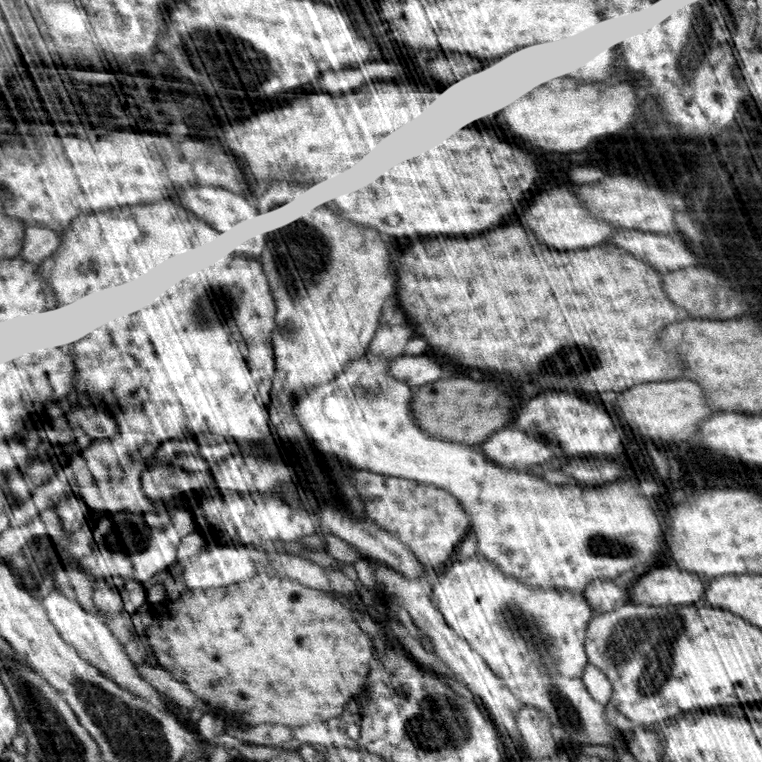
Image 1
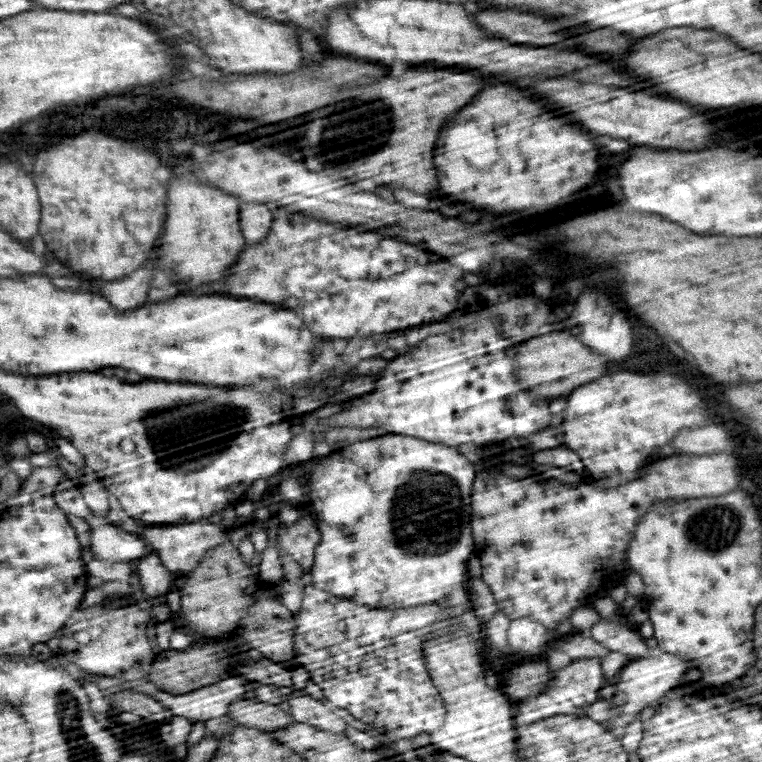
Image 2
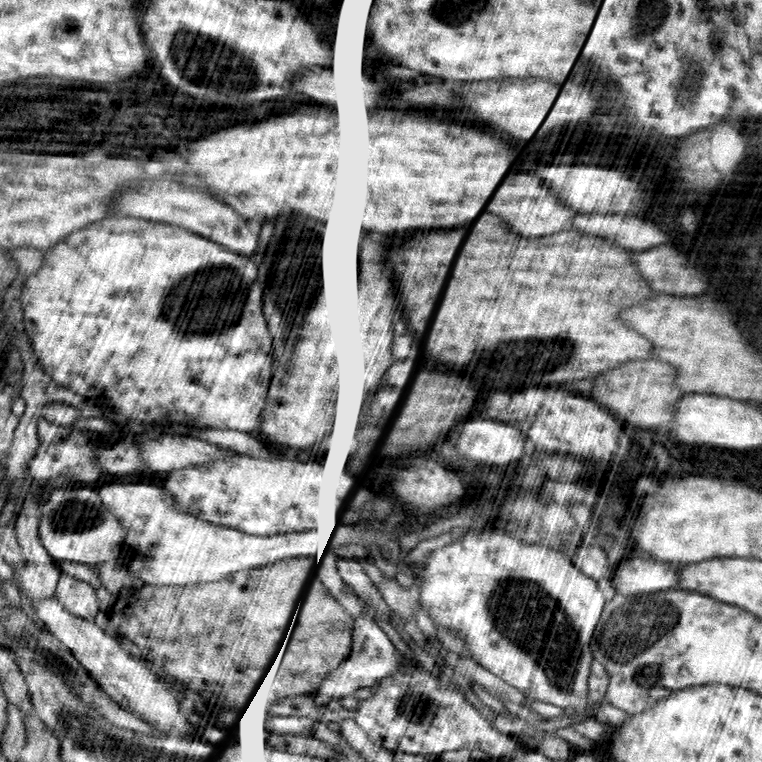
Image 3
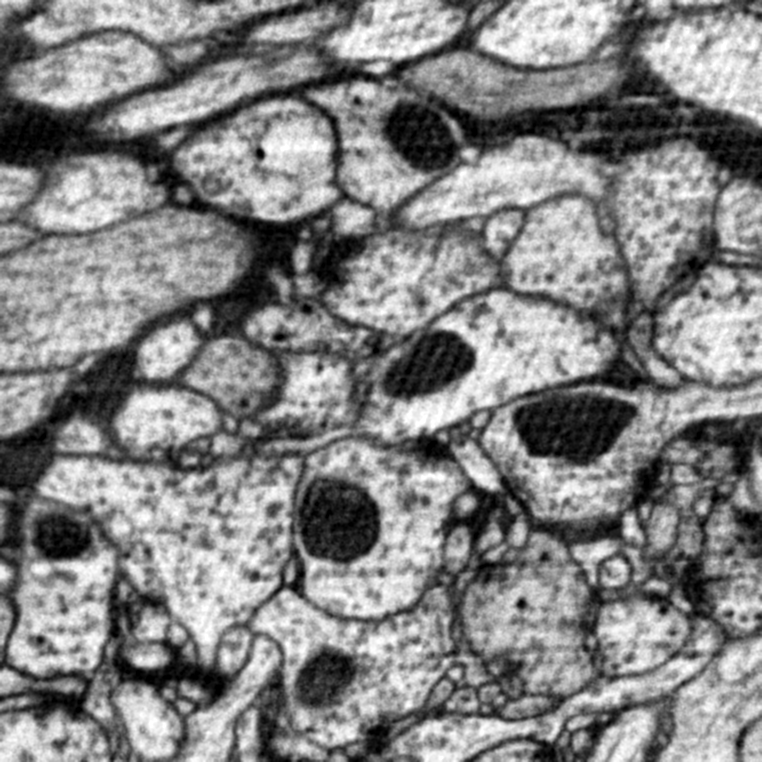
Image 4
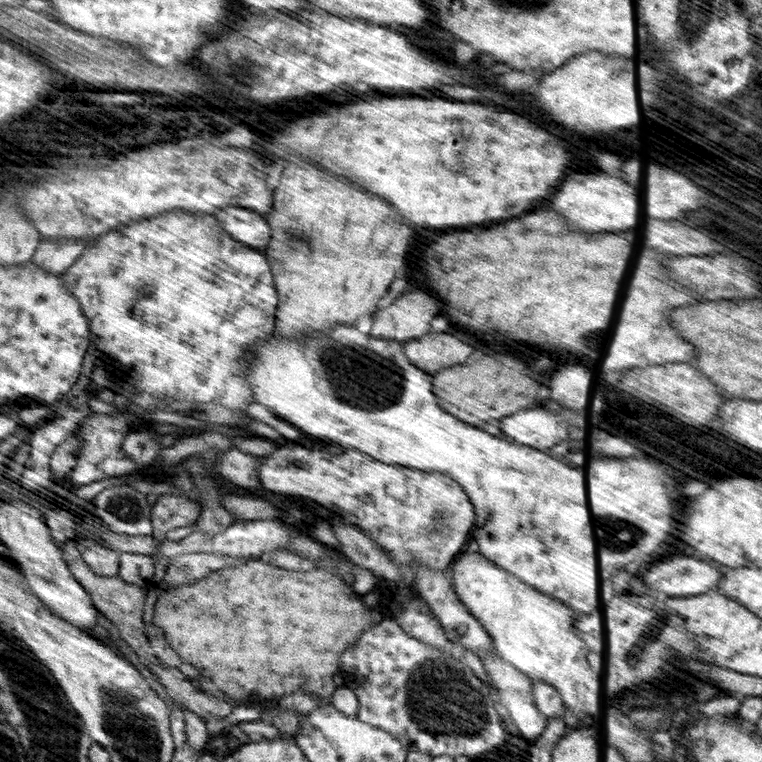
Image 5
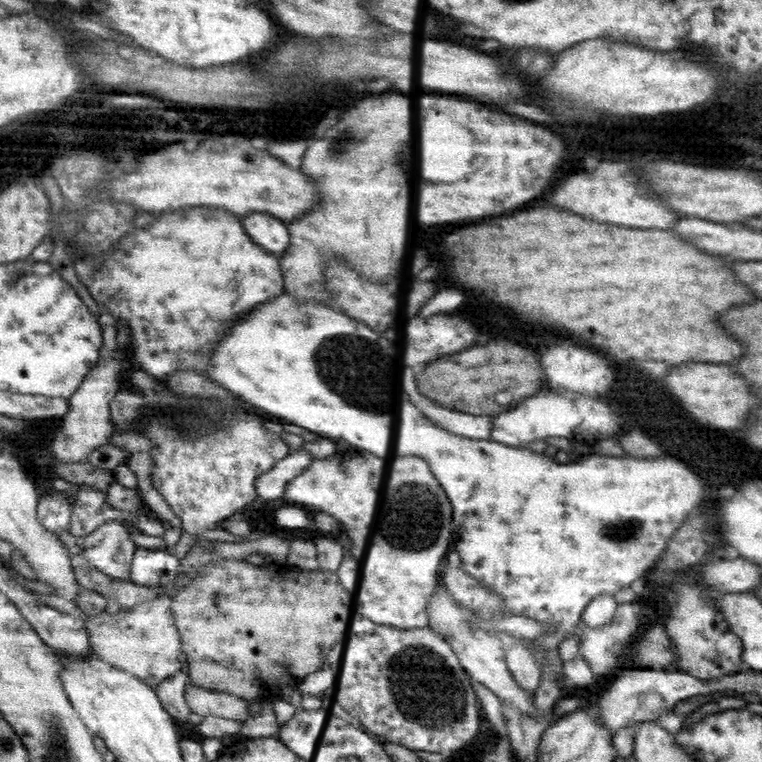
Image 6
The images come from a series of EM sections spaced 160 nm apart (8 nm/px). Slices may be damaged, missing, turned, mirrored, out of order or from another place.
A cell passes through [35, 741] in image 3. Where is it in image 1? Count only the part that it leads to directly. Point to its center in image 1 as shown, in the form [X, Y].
[63, 756]

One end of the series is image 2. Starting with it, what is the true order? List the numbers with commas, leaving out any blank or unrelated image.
2, 4, 6, 5, 1, 3

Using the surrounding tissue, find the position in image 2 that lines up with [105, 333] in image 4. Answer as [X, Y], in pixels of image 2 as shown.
[656, 333]

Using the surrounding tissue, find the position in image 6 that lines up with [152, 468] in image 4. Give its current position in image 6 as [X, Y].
[601, 467]

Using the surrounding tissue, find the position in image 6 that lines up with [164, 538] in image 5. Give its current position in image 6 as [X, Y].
[167, 539]

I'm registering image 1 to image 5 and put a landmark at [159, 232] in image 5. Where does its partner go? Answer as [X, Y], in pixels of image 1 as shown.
[152, 220]

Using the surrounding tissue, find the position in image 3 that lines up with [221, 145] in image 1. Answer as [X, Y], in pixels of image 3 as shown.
[218, 157]

